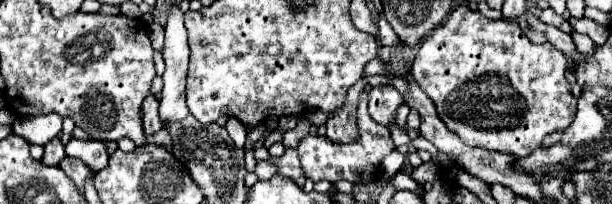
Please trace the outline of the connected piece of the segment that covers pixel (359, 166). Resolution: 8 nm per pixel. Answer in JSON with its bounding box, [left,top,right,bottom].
[296,92,394,184]

